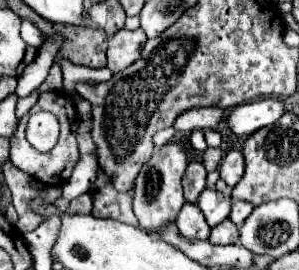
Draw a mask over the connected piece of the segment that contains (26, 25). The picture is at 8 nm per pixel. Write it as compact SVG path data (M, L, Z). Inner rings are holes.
M25 18L21 22L21 36L33 48L39 48L43 44L43 40L45 40L45 36L41 34L41 30L31 20L25 20Z

